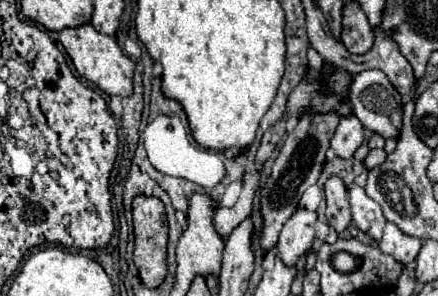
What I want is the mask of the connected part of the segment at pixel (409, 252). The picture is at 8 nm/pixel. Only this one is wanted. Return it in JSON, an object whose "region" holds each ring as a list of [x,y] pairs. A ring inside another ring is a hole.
{"region":[[[387,224],[383,238],[379,242],[379,248],[383,254],[393,256],[397,262],[401,264],[409,264],[417,258],[419,250],[421,250],[421,240],[403,234],[395,224]]]}

